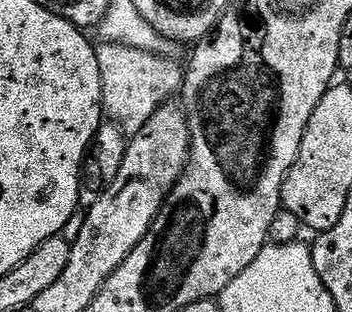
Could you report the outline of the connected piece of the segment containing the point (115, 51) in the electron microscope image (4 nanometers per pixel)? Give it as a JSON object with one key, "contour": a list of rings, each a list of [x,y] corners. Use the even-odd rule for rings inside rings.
{"contour":[[[123,45],[97,46],[100,63],[100,83],[102,84],[102,107],[105,116],[115,125],[119,125],[127,133],[139,133],[152,115],[171,100],[170,97],[179,92],[184,80],[183,66],[169,61],[169,56],[157,53],[136,51]]]}

